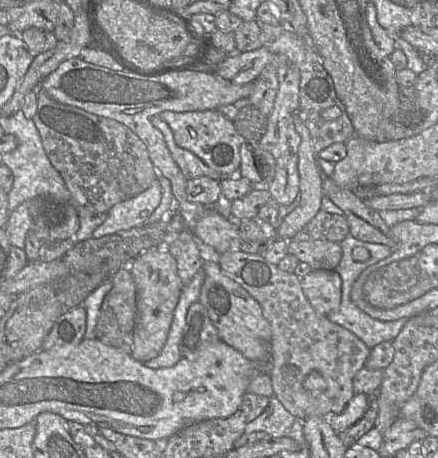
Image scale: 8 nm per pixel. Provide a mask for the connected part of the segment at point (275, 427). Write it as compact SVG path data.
M268 397L269 405L264 410L264 412L258 416L256 419L251 421L245 427L244 433L249 434L252 432L265 432L271 437L289 437L289 431L291 430L295 417L293 417L279 402L279 400L275 397Z

